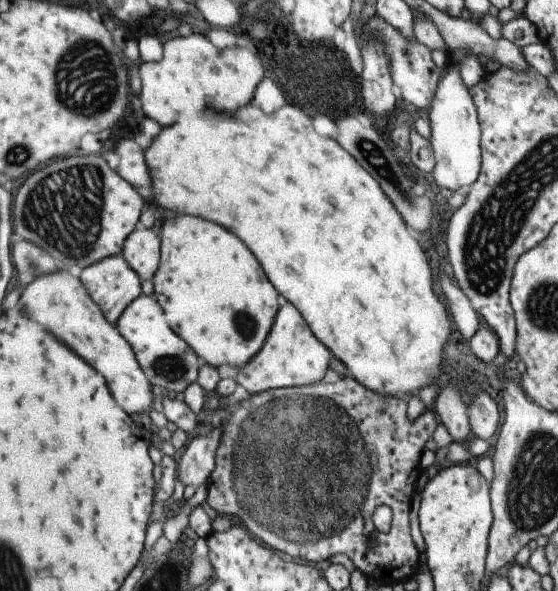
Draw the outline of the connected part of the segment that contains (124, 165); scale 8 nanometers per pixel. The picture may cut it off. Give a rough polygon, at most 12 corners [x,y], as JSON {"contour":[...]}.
{"contour":[[120,140],[118,172],[134,186],[153,190],[142,146]]}

